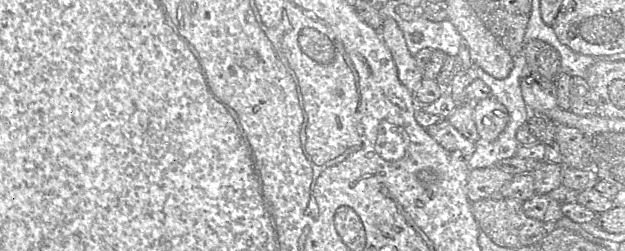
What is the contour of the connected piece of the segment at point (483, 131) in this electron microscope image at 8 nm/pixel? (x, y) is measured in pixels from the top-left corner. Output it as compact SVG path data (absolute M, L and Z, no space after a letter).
M494 98L474 102L473 119L480 139L494 141L509 123L504 105Z

